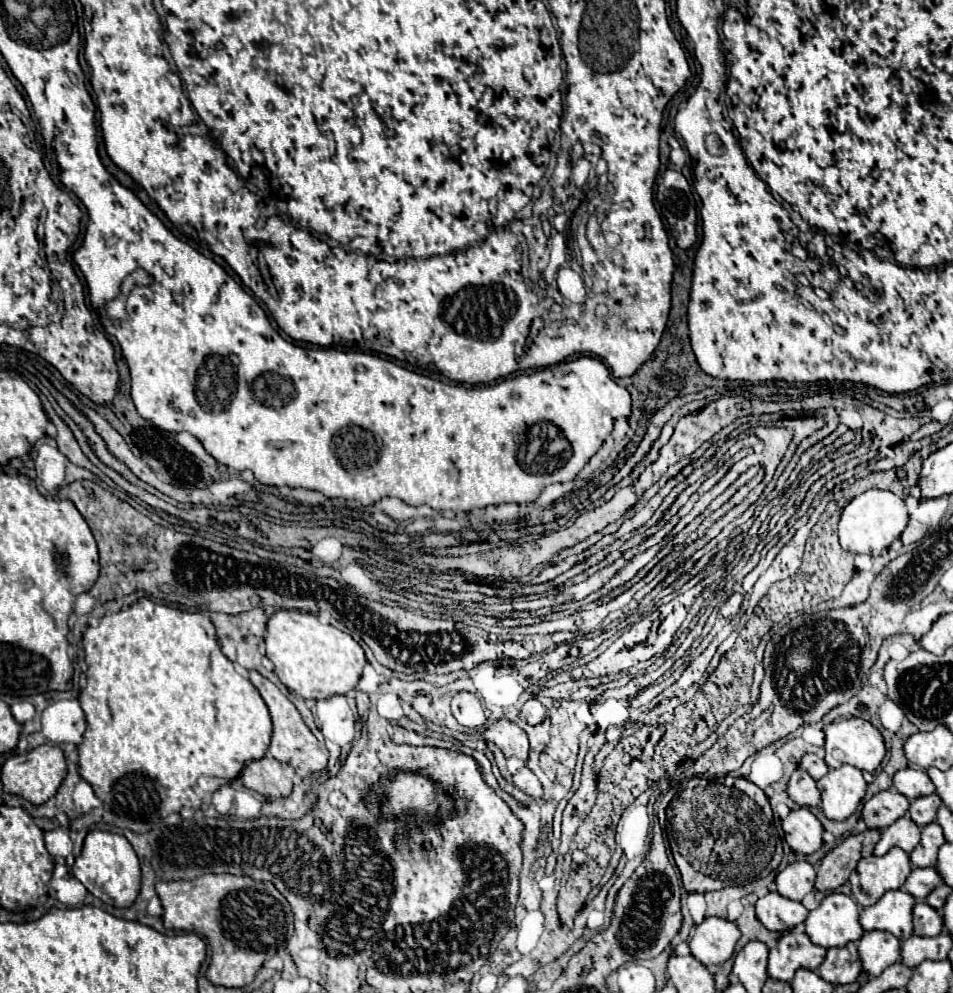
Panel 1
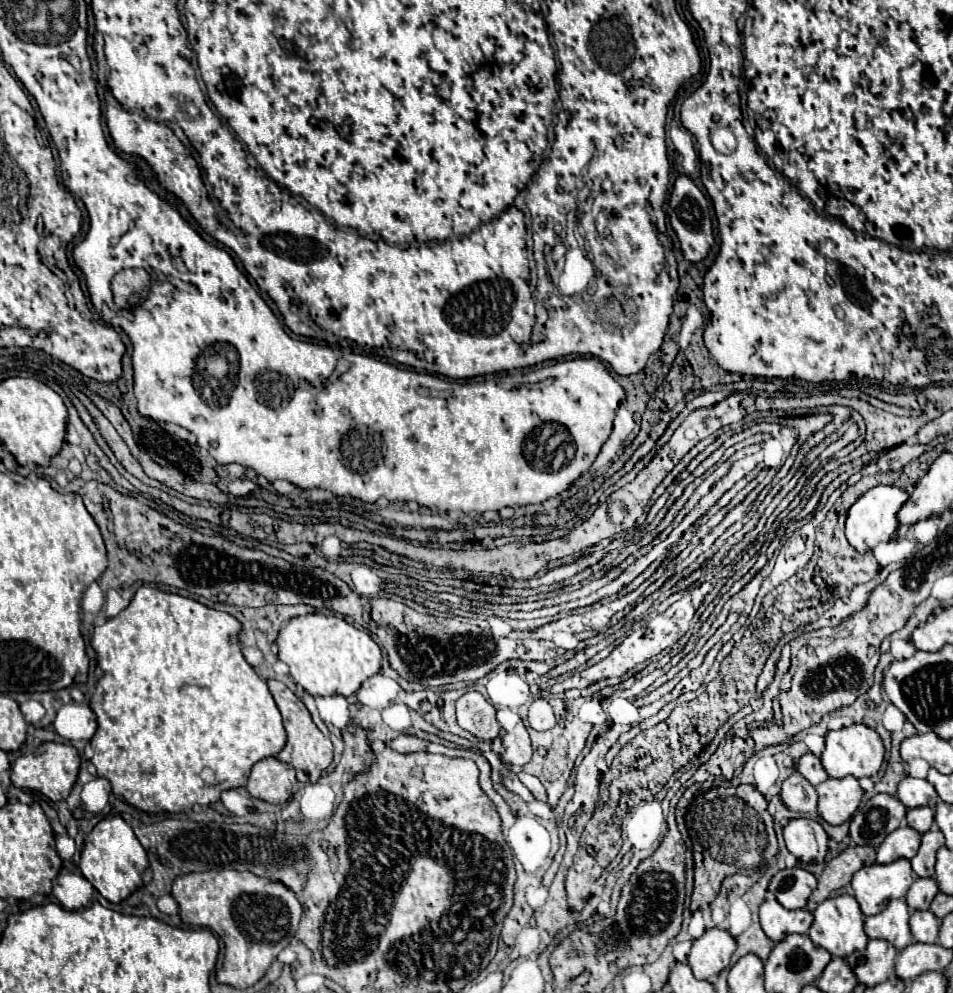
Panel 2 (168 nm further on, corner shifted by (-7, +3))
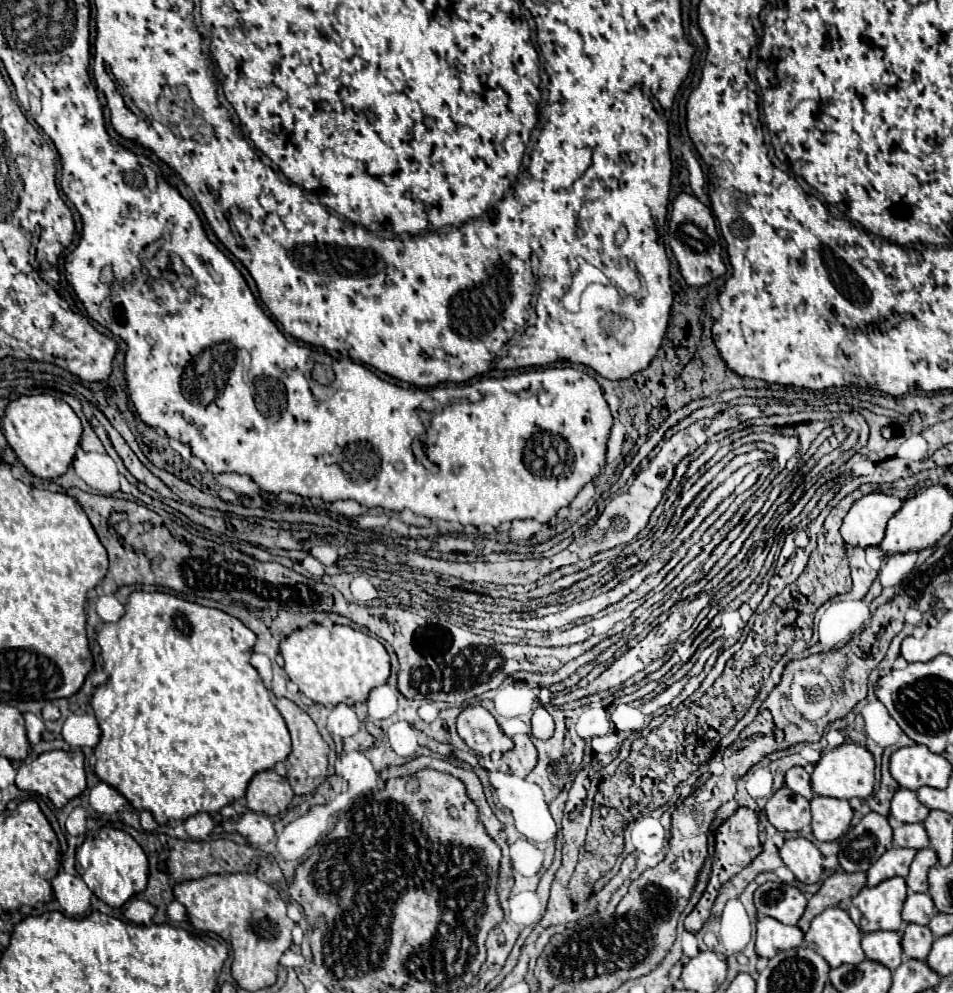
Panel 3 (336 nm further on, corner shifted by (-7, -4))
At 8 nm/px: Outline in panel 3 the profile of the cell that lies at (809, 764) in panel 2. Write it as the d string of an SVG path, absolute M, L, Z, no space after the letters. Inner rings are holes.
M800 766L790 768L784 776L784 782L792 792L804 796L806 800L812 800L814 792L812 792L812 786L810 786L810 774L804 768L800 768Z

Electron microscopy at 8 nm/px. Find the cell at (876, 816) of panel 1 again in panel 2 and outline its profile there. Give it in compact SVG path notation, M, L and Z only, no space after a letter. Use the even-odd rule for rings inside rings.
M878 793L862 805L850 821L850 837L854 845L878 847L886 835L898 829L906 819L906 807L898 797Z

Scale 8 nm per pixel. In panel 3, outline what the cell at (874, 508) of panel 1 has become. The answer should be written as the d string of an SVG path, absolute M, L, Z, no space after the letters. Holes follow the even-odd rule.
M866 494L848 510L840 534L850 546L878 546L884 538L888 520L900 510L902 500L888 494Z

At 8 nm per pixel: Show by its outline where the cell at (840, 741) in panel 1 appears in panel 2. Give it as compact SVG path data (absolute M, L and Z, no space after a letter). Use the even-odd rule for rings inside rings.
M856 723L850 727L842 727L838 731L828 731L826 735L826 749L822 753L822 765L830 777L842 779L846 775L854 775L856 779L860 777L874 777L878 775L882 761L884 761L884 743L880 735L870 729L868 725Z

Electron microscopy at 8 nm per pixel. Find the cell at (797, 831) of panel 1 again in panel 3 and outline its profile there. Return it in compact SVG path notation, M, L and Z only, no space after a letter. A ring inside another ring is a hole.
M790 838L780 848L782 862L792 870L798 882L814 884L822 876L822 854L806 838Z

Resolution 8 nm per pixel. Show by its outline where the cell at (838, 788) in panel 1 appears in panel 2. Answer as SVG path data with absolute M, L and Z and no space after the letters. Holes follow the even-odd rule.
M848 775L842 779L826 779L816 787L818 791L818 813L830 825L842 825L852 817L862 801L862 787L856 777Z

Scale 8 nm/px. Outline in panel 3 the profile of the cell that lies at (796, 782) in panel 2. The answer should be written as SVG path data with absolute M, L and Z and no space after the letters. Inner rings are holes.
M782 786L766 802L764 814L778 832L800 832L810 824L810 802Z

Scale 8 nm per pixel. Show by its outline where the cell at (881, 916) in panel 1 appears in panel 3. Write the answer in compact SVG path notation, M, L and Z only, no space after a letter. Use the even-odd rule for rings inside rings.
M872 932L862 936L862 950L868 960L894 972L902 962L902 946L898 932Z

